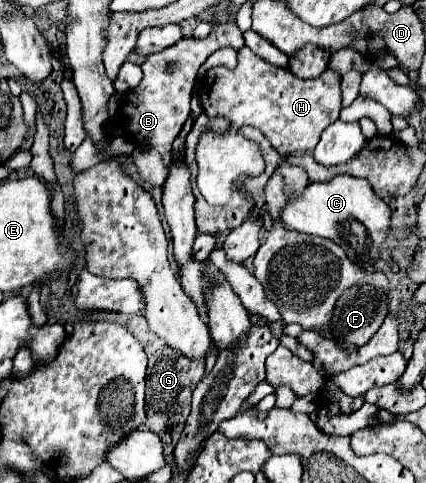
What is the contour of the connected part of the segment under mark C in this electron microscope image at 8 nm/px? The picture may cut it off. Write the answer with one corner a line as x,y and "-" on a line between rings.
337,175
327,183
309,183
303,197
291,199
283,209
283,223
289,229
331,239
357,263
363,271
373,273
379,261
379,249
391,231
391,209
379,199
365,179

